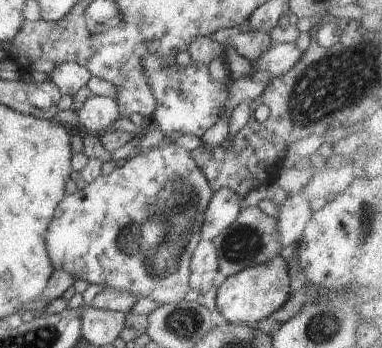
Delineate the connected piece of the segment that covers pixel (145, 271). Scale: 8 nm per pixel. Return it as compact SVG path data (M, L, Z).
M173 142L165 147L154 147L154 149L145 149L132 154L122 167L116 167L109 175L99 175L95 181L88 184L81 184L77 191L71 195L66 195L57 205L53 219L49 223L49 229L45 231L45 245L47 245L47 253L49 261L53 263L53 269L65 271L69 275L73 275L73 279L85 280L90 284L105 285L109 289L118 289L139 297L149 297L161 305L177 303L183 300L189 287L190 259L194 249L201 240L201 227L203 227L203 219L205 209L209 205L213 197L213 189L209 187L209 182L205 179L205 174L201 173L201 168L197 167L197 163L193 161L191 152L182 146L178 146Z

